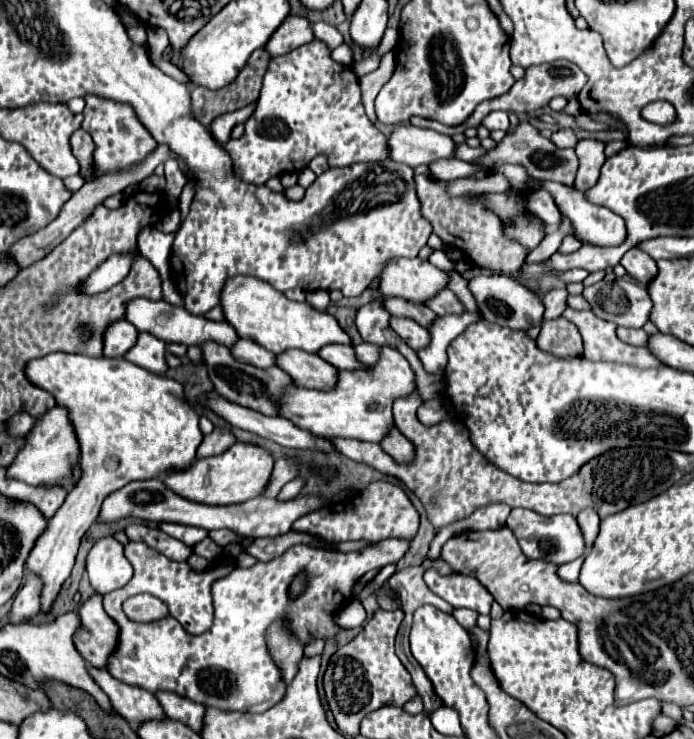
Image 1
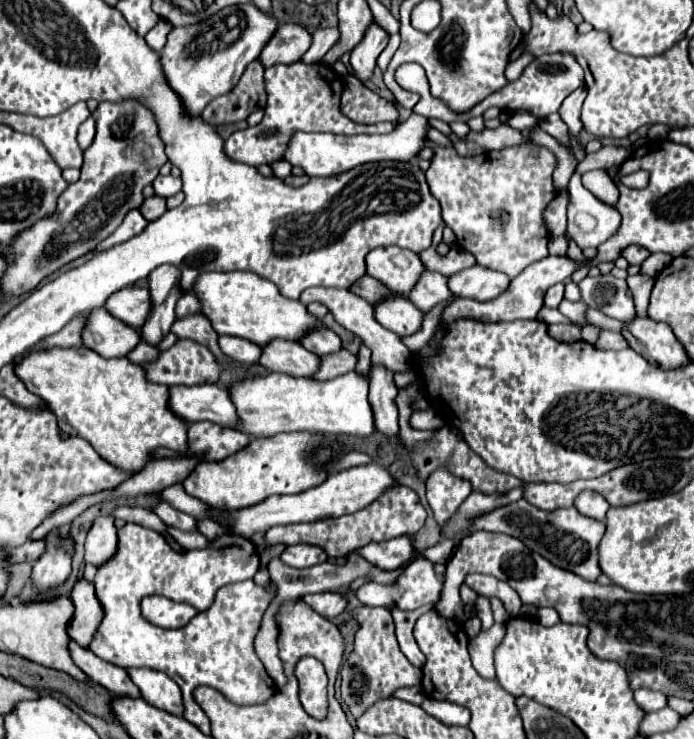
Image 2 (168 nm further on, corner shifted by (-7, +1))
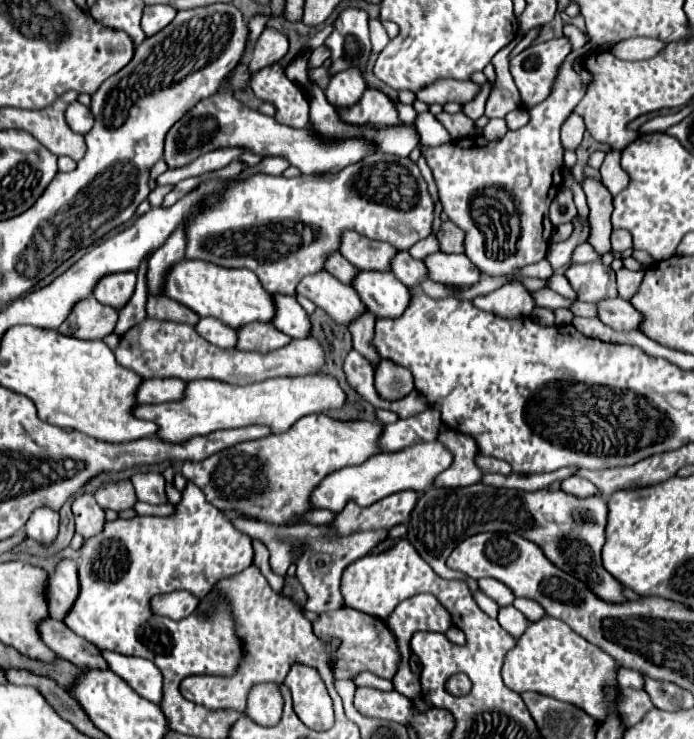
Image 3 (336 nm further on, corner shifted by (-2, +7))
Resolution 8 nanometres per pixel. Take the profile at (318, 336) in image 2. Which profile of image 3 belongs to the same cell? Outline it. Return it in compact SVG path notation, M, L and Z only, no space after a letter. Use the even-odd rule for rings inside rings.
M274 293L272 297L274 297L274 307L276 307L272 325L278 331L290 335L292 339L308 337L310 321L308 321L306 311L298 305L296 297L292 297L292 295L278 295L278 293Z

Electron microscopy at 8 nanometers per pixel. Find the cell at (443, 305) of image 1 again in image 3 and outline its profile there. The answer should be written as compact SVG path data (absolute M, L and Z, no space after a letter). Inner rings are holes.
M396 251L394 263L390 263L390 271L406 285L418 285L422 279L426 279L426 267L422 261L414 259L408 251Z

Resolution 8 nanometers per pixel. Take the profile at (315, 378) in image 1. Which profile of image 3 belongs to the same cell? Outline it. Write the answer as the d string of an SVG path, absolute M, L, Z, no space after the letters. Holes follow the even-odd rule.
M250 323L250 327L242 327L242 331L236 331L236 335L236 349L240 351L268 353L290 343L290 337L282 335L282 331L278 331L272 323Z

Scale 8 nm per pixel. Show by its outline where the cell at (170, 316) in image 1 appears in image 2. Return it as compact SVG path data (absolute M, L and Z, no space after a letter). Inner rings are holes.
M125 287L107 299L105 309L133 329L141 329L151 315L151 295L147 287Z

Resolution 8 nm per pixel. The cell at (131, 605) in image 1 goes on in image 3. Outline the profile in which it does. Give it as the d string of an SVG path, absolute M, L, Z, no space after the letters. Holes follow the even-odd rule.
M174 591L174 593L154 597L152 603L154 603L152 609L156 615L164 615L174 621L180 621L190 617L196 611L196 607L200 605L200 599L194 597L190 591Z

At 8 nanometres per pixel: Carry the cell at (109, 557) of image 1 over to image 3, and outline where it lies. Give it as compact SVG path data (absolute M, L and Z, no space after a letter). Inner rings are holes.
M82 493L72 503L72 513L76 521L76 531L88 539L102 531L104 525L104 509L98 507L92 493Z

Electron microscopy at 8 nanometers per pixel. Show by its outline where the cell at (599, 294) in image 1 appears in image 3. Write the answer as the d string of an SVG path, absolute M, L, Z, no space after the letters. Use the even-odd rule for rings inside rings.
M600 259L586 265L572 263L564 275L570 281L572 289L578 293L578 301L598 303L608 297L618 297L616 275Z

